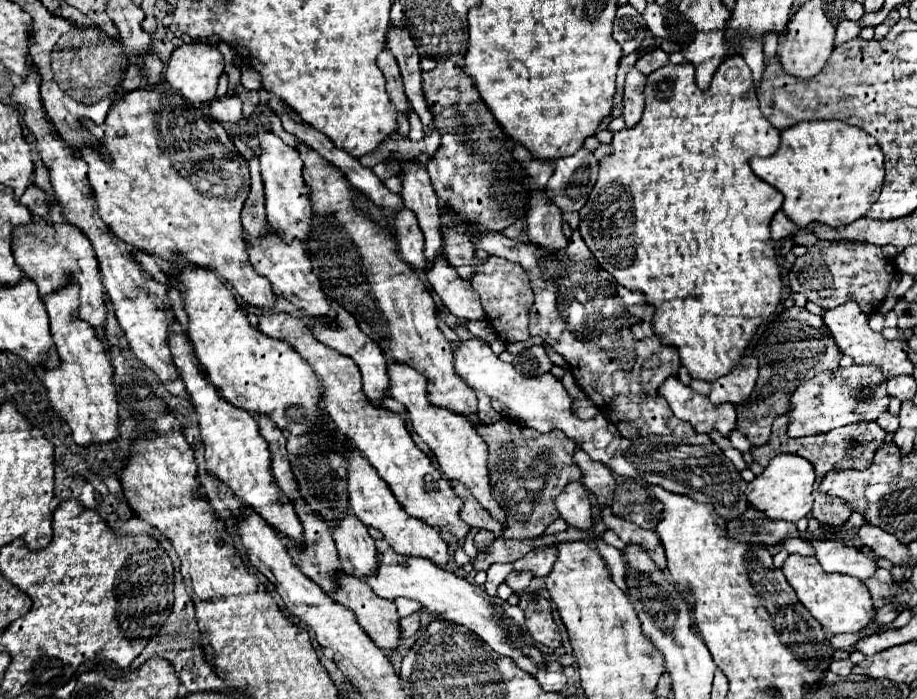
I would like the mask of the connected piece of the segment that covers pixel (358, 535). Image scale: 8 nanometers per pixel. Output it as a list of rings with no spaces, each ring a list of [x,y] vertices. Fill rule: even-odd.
[[[348,515],[348,519],[340,519],[332,537],[336,541],[340,563],[346,575],[354,575],[354,577],[376,575],[378,571],[376,543],[368,535],[366,525],[360,523],[356,515]]]

